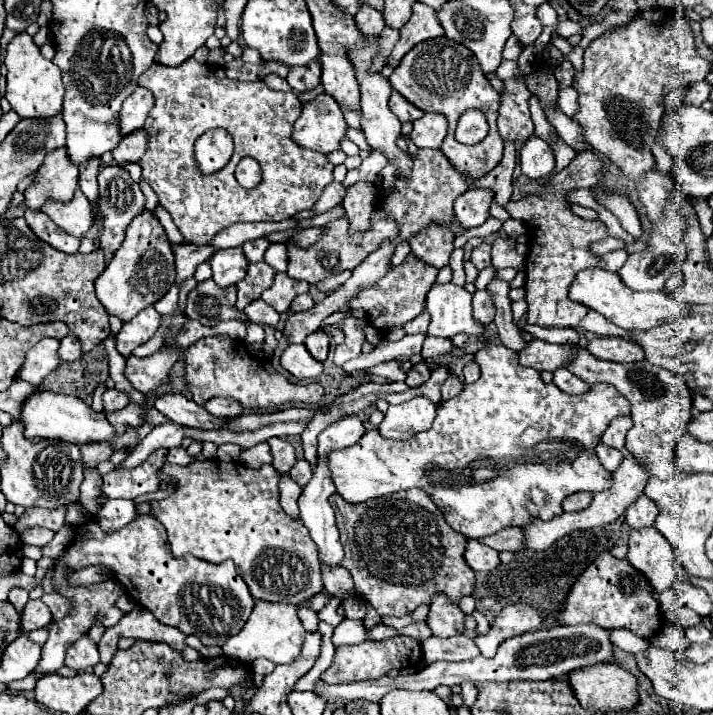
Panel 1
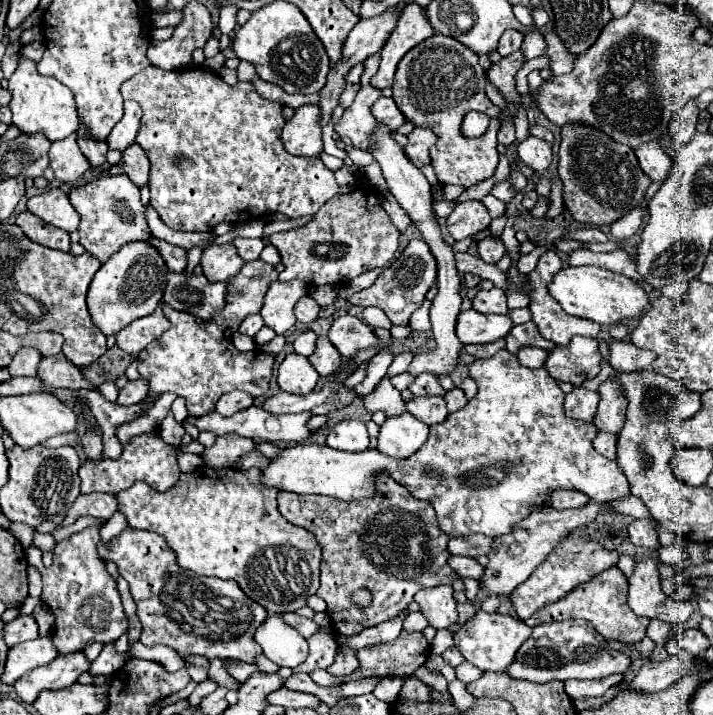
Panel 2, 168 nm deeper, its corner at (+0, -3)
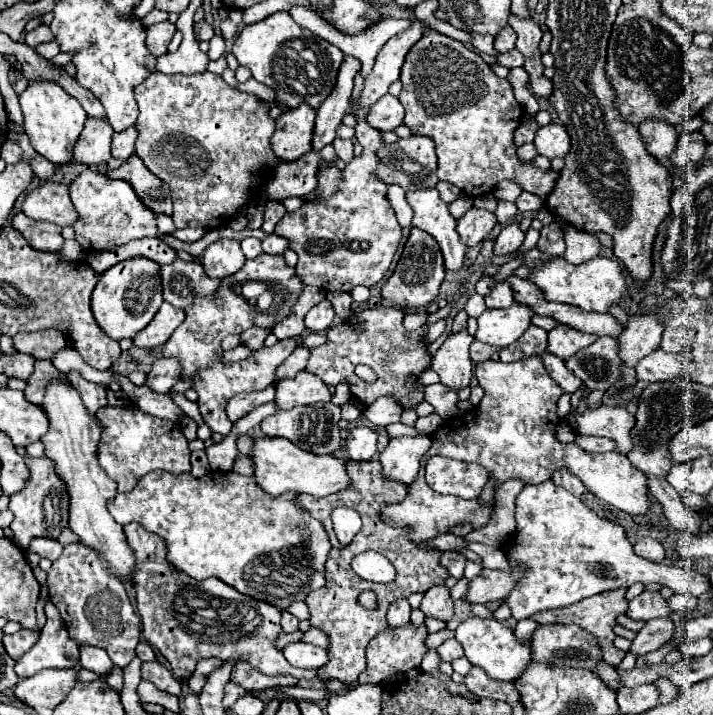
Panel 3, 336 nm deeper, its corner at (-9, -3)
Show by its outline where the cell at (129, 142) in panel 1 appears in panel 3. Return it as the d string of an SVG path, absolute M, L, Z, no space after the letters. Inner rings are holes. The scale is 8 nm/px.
M134 154L116 170L106 172L110 178L118 178L118 180L126 180L136 196L142 200L142 204L152 210L156 216L158 214L168 214L172 216L172 198L170 198L170 188L156 178L154 174L150 174L150 170L146 170L142 166L140 158L134 158Z

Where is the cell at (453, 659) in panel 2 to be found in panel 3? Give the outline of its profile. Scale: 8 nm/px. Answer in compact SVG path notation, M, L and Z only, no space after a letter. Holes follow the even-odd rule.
M450 638L450 640L446 640L444 644L440 644L440 646L436 648L436 652L438 652L440 660L448 660L448 662L452 662L452 660L456 660L456 658L460 658L460 656L464 654L462 644L460 644L456 638Z

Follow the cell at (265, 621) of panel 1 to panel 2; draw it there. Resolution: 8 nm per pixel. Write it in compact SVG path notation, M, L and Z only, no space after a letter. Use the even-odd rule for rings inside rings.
M275 614L267 616L267 620L257 628L255 642L277 666L295 668L307 658L307 640Z

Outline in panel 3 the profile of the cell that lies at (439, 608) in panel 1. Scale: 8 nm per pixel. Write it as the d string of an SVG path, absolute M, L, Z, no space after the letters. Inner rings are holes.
M432 586L424 594L422 604L420 604L420 610L426 616L434 616L434 618L440 618L440 620L448 622L452 618L452 614L454 614L450 590L446 586Z

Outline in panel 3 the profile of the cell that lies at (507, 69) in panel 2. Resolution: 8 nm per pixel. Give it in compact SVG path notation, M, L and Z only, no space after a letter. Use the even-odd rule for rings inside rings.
M514 48L514 50L510 50L510 52L504 52L504 54L498 54L498 58L496 58L502 66L506 66L506 68L516 68L516 66L522 66L524 64L524 58L522 58L522 54Z

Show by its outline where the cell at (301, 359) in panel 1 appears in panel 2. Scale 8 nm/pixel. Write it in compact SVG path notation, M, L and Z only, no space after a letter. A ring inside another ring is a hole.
M297 352L287 354L279 364L277 382L289 394L309 394L317 386L319 374L309 360Z

